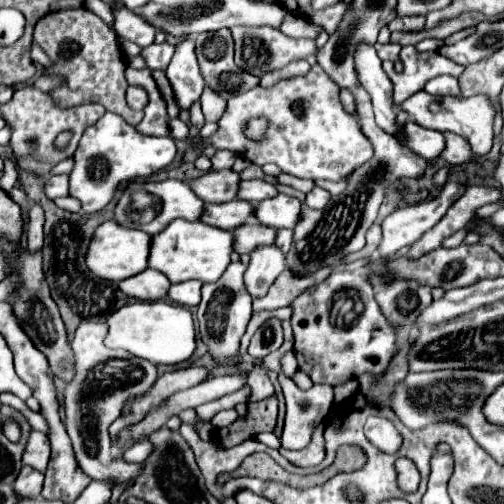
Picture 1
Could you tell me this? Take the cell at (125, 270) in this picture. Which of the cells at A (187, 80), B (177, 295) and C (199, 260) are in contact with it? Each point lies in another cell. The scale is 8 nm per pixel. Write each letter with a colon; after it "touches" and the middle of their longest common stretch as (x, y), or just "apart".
A: apart
B: apart
C: touches (149, 251)

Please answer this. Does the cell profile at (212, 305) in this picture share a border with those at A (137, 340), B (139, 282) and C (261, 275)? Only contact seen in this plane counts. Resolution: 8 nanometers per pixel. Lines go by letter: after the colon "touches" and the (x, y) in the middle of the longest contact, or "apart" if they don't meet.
A: touches (195, 325)
B: apart
C: touches (245, 285)

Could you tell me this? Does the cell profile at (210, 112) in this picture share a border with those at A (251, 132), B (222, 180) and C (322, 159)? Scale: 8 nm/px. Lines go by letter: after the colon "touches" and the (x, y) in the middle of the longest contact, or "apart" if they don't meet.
A: apart
B: apart
C: touches (224, 110)

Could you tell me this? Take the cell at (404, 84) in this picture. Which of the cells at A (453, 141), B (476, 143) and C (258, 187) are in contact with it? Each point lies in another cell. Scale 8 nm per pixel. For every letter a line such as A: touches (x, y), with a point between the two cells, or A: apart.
A: apart
B: touches (410, 96)
C: apart

